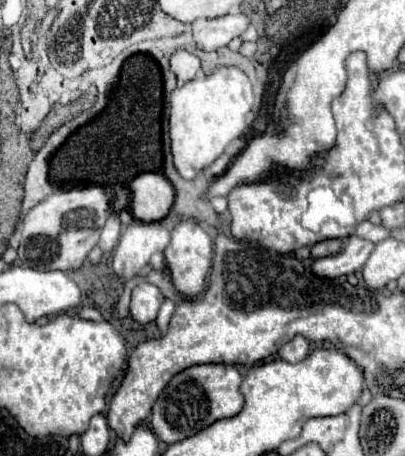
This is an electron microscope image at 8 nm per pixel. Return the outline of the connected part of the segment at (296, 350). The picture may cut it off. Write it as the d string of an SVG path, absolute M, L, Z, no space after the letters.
M295 337L279 349L279 357L289 363L303 361L307 357L307 353L309 353L309 341L305 337Z

